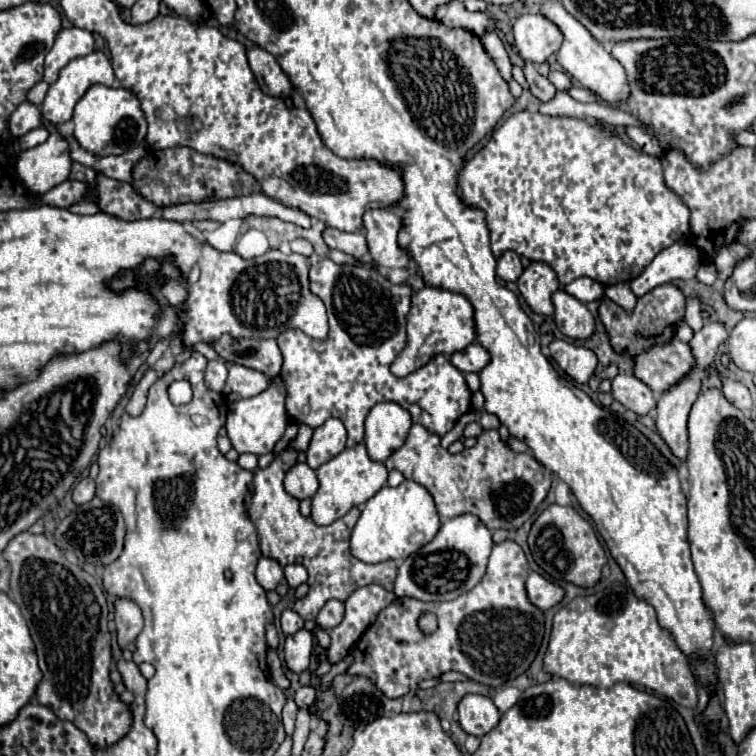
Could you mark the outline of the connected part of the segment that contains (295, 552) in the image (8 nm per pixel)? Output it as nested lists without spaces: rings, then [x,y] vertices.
[[[284,450],[268,468],[258,468],[250,486],[250,498],[246,502],[246,514],[254,522],[264,546],[264,556],[274,558],[278,564],[302,564],[308,570],[310,592],[294,602],[294,610],[304,620],[314,620],[320,608],[336,598],[344,602],[356,588],[366,584],[380,584],[386,590],[394,588],[396,562],[386,560],[380,564],[366,564],[350,554],[350,530],[356,526],[360,512],[352,508],[346,516],[338,518],[330,526],[318,526],[312,518],[304,518],[298,510],[298,500],[284,490],[284,476],[288,468],[296,464],[296,452]]]

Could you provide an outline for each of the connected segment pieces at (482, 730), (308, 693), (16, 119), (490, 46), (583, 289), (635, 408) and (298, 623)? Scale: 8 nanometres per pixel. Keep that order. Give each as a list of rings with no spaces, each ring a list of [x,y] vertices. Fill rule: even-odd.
[[[466,694],[458,704],[458,722],[466,734],[482,738],[500,720],[500,712],[488,696]]]
[[[310,685],[301,687],[294,695],[294,701],[300,709],[310,709],[315,701],[316,689]]]
[[[22,102],[14,112],[12,116],[8,118],[8,128],[10,128],[10,134],[14,138],[20,138],[24,136],[26,132],[38,128],[42,124],[42,116],[40,116],[40,110],[30,104],[30,102]]]
[[[486,32],[480,40],[482,40],[488,56],[490,56],[490,58],[494,60],[494,64],[498,66],[502,78],[504,78],[504,80],[510,80],[510,78],[512,78],[512,74],[510,74],[510,72],[512,72],[512,64],[510,64],[510,58],[508,58],[508,54],[506,54],[504,42],[502,42],[502,40],[498,38],[498,34],[494,34],[494,32]]]
[[[578,278],[572,284],[566,284],[564,290],[570,296],[576,296],[584,304],[600,300],[600,284],[596,280],[592,280],[592,278]]]
[[[620,372],[612,380],[612,396],[614,400],[618,400],[622,406],[636,414],[648,414],[650,410],[656,408],[656,398],[652,390],[632,374]]]
[[[284,610],[280,616],[280,624],[282,624],[282,632],[286,636],[296,634],[300,628],[304,628],[304,620],[294,612],[294,610]]]

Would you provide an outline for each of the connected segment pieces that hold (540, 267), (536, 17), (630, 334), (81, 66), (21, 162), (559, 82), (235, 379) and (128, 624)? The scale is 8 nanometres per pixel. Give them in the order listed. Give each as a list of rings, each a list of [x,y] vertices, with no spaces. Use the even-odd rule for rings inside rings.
[[[532,262],[518,278],[518,290],[528,306],[542,316],[552,316],[552,292],[560,288],[556,274],[542,262]]]
[[[522,14],[514,22],[514,46],[526,62],[542,64],[560,50],[560,28],[542,14]]]
[[[664,284],[664,286],[654,288],[646,296],[638,298],[634,314],[624,312],[618,304],[614,304],[608,298],[602,298],[598,312],[600,312],[600,318],[602,318],[608,334],[610,334],[610,342],[612,342],[614,350],[628,352],[630,356],[636,356],[638,352],[650,348],[652,344],[666,344],[668,340],[672,340],[676,324],[684,316],[684,296],[676,286]]]
[[[96,50],[88,56],[82,56],[82,58],[76,58],[72,60],[68,66],[62,68],[58,80],[50,86],[44,102],[42,102],[42,116],[52,122],[52,124],[64,124],[72,118],[72,112],[74,112],[74,106],[76,102],[86,94],[86,90],[94,84],[104,84],[104,86],[112,86],[116,80],[114,76],[114,70],[112,70],[112,62],[108,60],[108,56],[102,52],[102,50]]]
[[[52,124],[48,126],[48,130],[48,140],[30,150],[24,150],[18,156],[16,164],[22,184],[36,196],[42,196],[54,186],[66,182],[72,164],[66,140]]]
[[[550,72],[550,74],[548,74],[548,80],[550,80],[558,90],[570,88],[570,76],[564,74],[564,72]]]
[[[230,366],[224,396],[232,400],[252,398],[264,392],[268,386],[270,386],[270,378],[264,376],[264,372],[252,372],[252,368],[244,368],[244,366]]]
[[[116,600],[116,626],[118,626],[118,646],[126,650],[130,642],[142,630],[142,612],[132,600]]]

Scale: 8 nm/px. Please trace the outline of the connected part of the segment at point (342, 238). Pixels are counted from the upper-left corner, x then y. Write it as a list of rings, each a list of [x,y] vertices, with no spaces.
[[[326,228],[324,230],[324,242],[330,246],[330,248],[336,248],[336,250],[342,250],[346,254],[352,254],[356,258],[362,258],[368,254],[368,244],[364,240],[364,234],[362,232],[340,232],[336,228]]]

